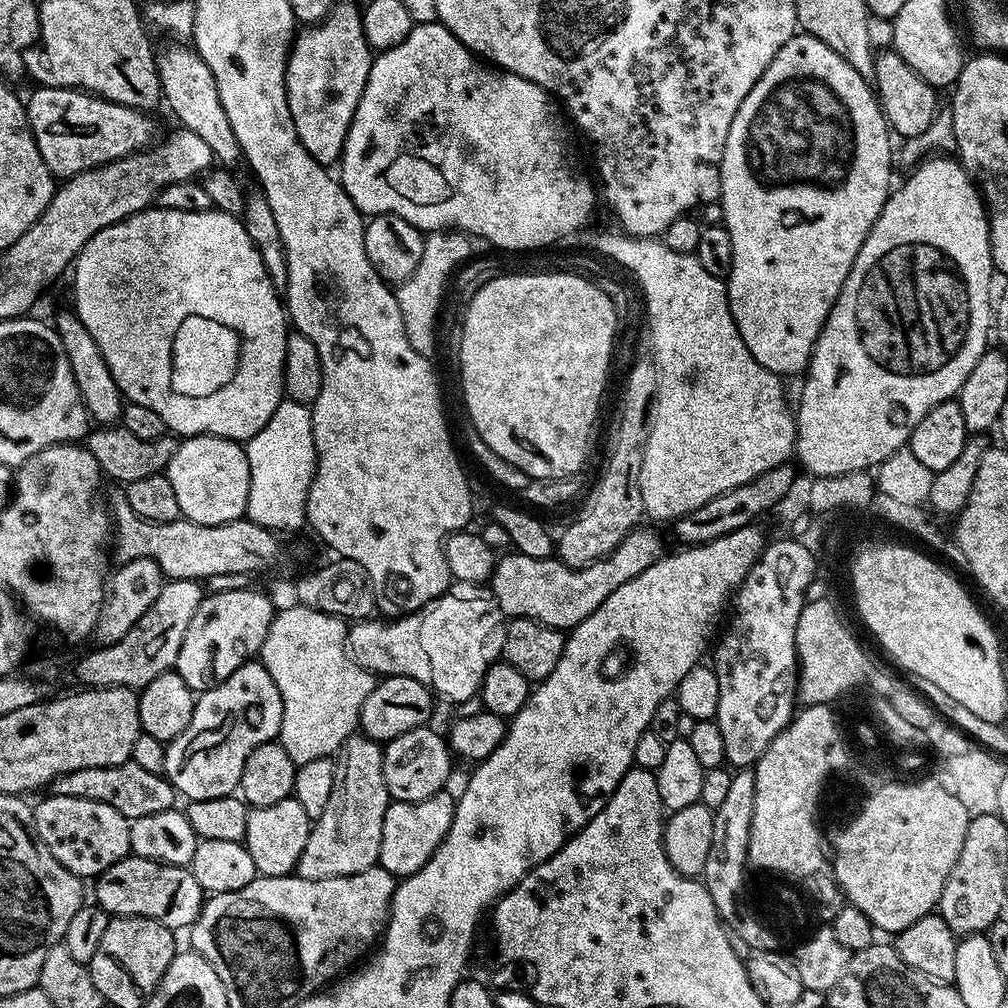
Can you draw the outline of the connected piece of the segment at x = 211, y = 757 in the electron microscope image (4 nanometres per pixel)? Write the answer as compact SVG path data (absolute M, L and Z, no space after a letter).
M246 662L226 682L196 696L190 726L178 738L167 741L163 775L185 801L233 795L239 789L246 758L258 746L279 737L283 709L282 694L264 665Z

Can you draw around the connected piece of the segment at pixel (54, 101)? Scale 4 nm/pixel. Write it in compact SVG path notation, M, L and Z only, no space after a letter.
M45 88L35 89L32 97L27 97L28 125L34 134L34 142L38 146L38 154L42 154L42 162L57 178L67 178L74 174L82 174L91 168L100 168L103 164L114 162L118 158L126 158L131 152L142 152L157 139L156 124L147 111L139 108L127 108L112 100L104 100L79 88Z

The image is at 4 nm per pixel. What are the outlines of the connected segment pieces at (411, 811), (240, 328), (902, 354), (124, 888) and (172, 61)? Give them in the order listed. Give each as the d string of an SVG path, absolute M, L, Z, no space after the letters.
M445 790L418 802L402 802L401 800L389 803L386 818L382 818L382 846L380 847L379 867L387 870L397 878L413 876L418 869L427 864L429 858L436 852L436 847L446 838L450 826L454 822L454 810L457 797L451 796L451 791Z
M159 206L145 208L143 212L134 214L114 226L106 226L102 230L98 230L98 234L94 234L94 238L90 238L90 242L86 242L84 249L77 254L74 261L74 272L75 268L76 305L74 305L74 311L77 316L82 318L82 326L86 326L86 330L90 330L91 336L94 337L94 342L98 342L98 350L102 350L102 358L106 358L106 366L110 366L110 374L114 374L114 382L119 386L120 395L125 401L138 406L150 406L154 410L158 410L158 414L162 414L162 422L166 422L169 433L175 434L180 438L186 436L221 436L227 440L246 442L250 438L254 438L254 434L258 434L258 430L262 430L262 426L266 426L266 422L270 422L270 418L274 415L274 410L278 410L280 401L285 399L284 363L286 362L286 342L288 341L290 324L286 319L286 308L282 303L281 293L277 292L275 286L270 282L270 278L266 274L266 266L262 266L262 258L258 254L250 234L245 230L244 221L241 217L231 216L219 210L191 212L190 210L170 210Z
M937 154L937 155L935 155L935 156L933 156L933 157L931 157L931 158L929 158L929 159L926 159L926 160L921 160L921 161L920 161L920 163L919 163L919 164L917 164L917 165L916 165L916 167L915 167L915 168L913 168L913 169L911 169L911 171L909 171L909 172L908 172L908 173L907 173L907 176L908 176L908 181L906 181L906 182L905 182L905 184L904 184L904 185L902 185L902 186L901 186L901 188L900 188L900 189L898 189L898 188L899 188L899 187L897 187L897 188L896 188L896 189L895 189L895 191L893 191L893 192L892 192L892 193L891 193L891 195L889 195L889 198L888 198L888 201L886 201L886 202L885 202L885 204L884 204L884 209L883 209L883 210L882 210L882 211L880 211L880 216L879 216L879 218L878 218L878 219L877 219L877 220L876 220L876 225L874 225L874 227L872 227L872 229L871 229L871 230L870 230L870 234L869 234L869 235L868 235L868 237L866 237L866 238L865 238L865 239L864 239L864 241L863 241L863 242L862 242L862 250L858 250L858 254L857 254L857 255L856 255L856 257L855 257L855 258L854 258L854 266L853 266L853 267L852 267L852 269L851 269L851 270L850 270L850 274L849 274L849 275L848 275L848 277L847 277L847 278L846 278L846 282L845 282L845 283L844 283L844 285L843 285L843 286L842 286L842 290L841 290L841 291L840 291L840 293L839 293L839 294L838 294L838 298L837 298L837 299L836 299L836 301L835 301L835 302L834 302L834 306L833 306L833 307L832 307L832 309L831 309L831 310L830 310L830 314L829 314L829 315L828 315L828 317L827 317L827 318L826 318L826 322L825 322L825 323L824 323L824 325L823 325L823 326L822 326L822 330L821 330L821 331L820 331L820 336L819 336L819 337L818 337L818 339L816 339L816 345L814 345L814 347L812 347L812 357L811 357L811 358L810 358L810 359L808 359L808 367L807 367L807 369L806 369L806 375L805 375L805 376L804 376L804 377L803 377L803 379L804 379L804 378L805 378L805 380L804 380L804 389L802 389L802 390L801 390L801 392L800 392L800 409L799 409L799 408L798 408L798 407L797 407L797 408L796 408L796 409L795 409L795 412L794 412L794 415L795 415L795 418L796 418L796 450L795 450L795 453L794 453L794 456L795 456L795 459L797 459L797 458L798 458L798 459L800 459L800 464L801 464L801 466L802 466L802 467L804 467L804 468L805 468L805 470L806 470L806 471L808 471L808 472L809 472L809 474L810 474L810 475L809 475L809 477L812 477L812 478L815 478L815 477L819 477L819 476L836 476L836 475L844 475L844 474L846 474L846 473L847 473L847 472L854 472L854 471L865 471L865 470L872 470L872 469L875 469L875 468L876 468L876 467L877 467L877 466L879 466L879 465L880 465L880 464L881 464L881 463L883 463L883 461L884 461L884 460L886 460L886 459L888 459L888 458L890 458L890 456L891 456L891 455L892 455L892 454L894 454L894 453L895 453L895 452L896 452L896 451L898 451L898 450L900 450L900 449L903 449L903 448L904 448L904 447L905 447L905 445L907 445L907 444L908 444L908 443L909 443L909 441L911 441L911 438L912 438L912 435L913 435L913 434L914 434L914 430L915 430L915 429L916 429L916 427L917 427L917 426L918 426L918 422L922 422L922 418L926 418L926 414L930 414L930 410L934 410L934 406L938 406L938 405L939 405L939 404L941 404L941 403L942 403L942 402L946 402L946 401L947 401L947 400L951 400L951 399L953 399L953 397L955 397L955 396L956 396L956 395L957 395L957 393L959 393L959 390L960 390L960 387L961 387L961 386L962 386L962 382L966 382L966 378L970 378L970 370L974 370L974 362L978 362L978 358L982 358L982 354L983 354L983 353L984 353L984 352L985 352L985 350L986 350L986 349L987 349L987 348L988 348L988 347L989 347L989 344L988 344L988 332L989 332L989 336L990 336L990 329L991 329L991 328L992 328L992 327L993 327L993 324L994 324L994 288L993 288L993 292L992 292L992 276L993 276L993 277L994 277L994 269L993 269L993 267L992 267L992 255L991 255L991 254L990 254L990 230L989 230L989 229L988 229L988 210L987 210L987 208L985 208L985 206L984 206L984 197L983 197L983 196L981 196L981 194L980 194L980 189L979 189L979 188L977 188L977 186L976 186L976 181L975 181L975 180L973 180L973 179L972 179L972 177L971 177L971 176L969 176L969 174L968 174L968 172L967 172L967 171L966 171L966 170L965 170L965 168L964 168L964 166L963 166L963 164L961 164L961 163L960 163L960 161L959 161L959 159L956 159L956 158L949 158L949 157L948 157L948 156L947 156L947 155L944 155L944 154Z
M127 855L114 862L103 874L95 877L95 903L109 917L141 916L162 922L162 926L173 930L191 929L200 917L200 911L206 899L202 886L198 886L198 878L194 878L191 867L178 864L159 864L156 860L147 860L141 856Z
M180 42L166 47L157 55L156 68L159 74L161 95L169 104L173 114L179 119L179 125L190 129L194 134L201 135L209 144L215 161L226 170L236 170L243 163L243 152L238 146L238 140L230 129L229 119L226 118L225 108L218 97L217 83L213 72L195 49L189 45L182 46Z

